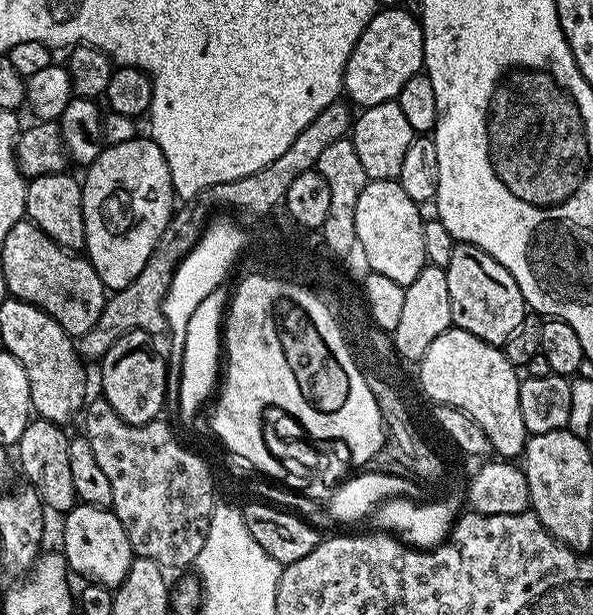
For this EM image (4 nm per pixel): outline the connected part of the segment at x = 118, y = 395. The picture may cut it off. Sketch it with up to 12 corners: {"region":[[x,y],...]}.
{"region":[[146,331],[98,362],[103,398],[124,422],[157,421],[168,363]]}

